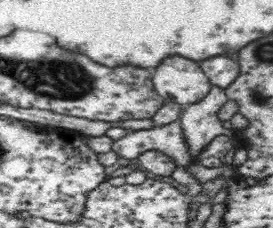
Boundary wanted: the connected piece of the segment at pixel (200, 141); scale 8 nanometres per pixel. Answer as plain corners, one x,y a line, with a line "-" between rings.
212,85
210,92
202,100
182,109
181,125
193,157
198,156
198,152
210,140
214,140
218,135
229,133
218,119
218,112
228,99
224,88

